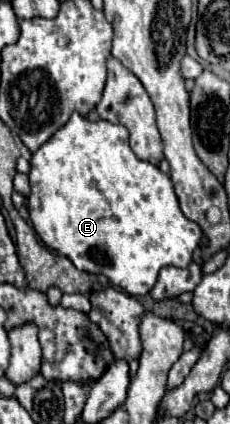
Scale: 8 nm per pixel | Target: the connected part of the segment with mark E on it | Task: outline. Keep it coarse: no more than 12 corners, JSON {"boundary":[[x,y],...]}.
{"boundary":[[123,125],[31,155],[43,243],[129,295],[203,237]]}

